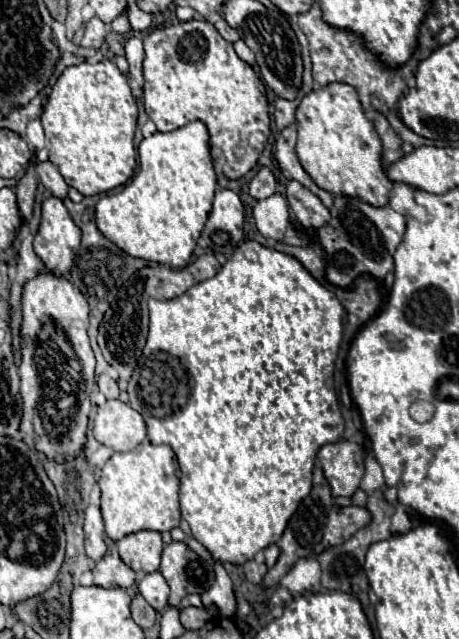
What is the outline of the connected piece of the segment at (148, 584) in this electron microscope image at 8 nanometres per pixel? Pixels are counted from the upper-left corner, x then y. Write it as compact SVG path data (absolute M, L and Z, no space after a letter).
M160 571L148 573L138 581L138 589L142 597L154 607L154 609L166 609L168 607L168 583L164 581Z

